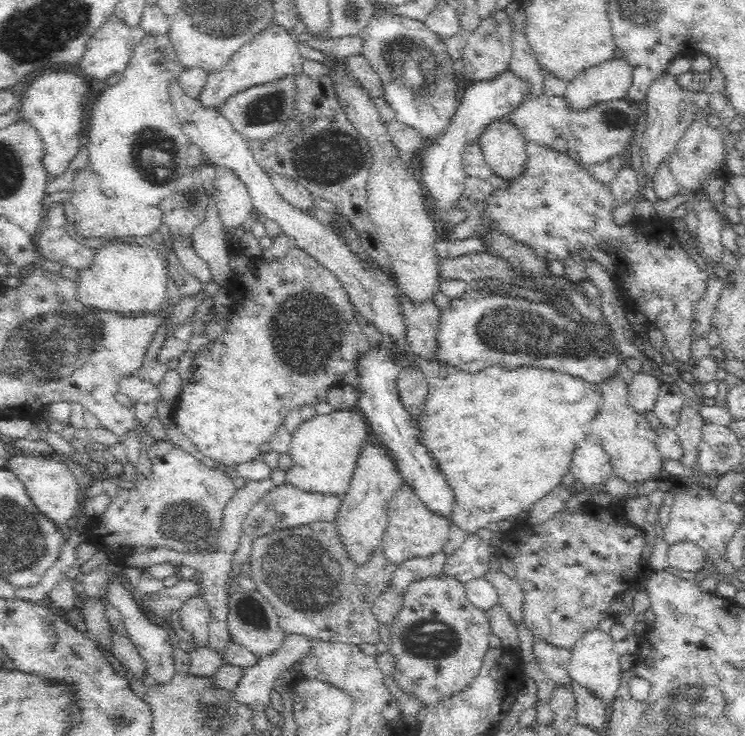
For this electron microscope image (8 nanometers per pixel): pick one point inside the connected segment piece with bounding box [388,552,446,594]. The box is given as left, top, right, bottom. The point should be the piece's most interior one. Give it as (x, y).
(413, 568)

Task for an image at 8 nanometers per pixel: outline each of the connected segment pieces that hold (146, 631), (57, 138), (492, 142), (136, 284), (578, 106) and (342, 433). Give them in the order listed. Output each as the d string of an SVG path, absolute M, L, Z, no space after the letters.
M121 574L112 576L112 579L108 581L106 602L116 606L120 611L129 639L132 641L135 651L144 661L145 672L152 676L156 682L170 682L176 674L174 669L174 650L172 650L172 644L170 643L170 634L158 623L152 624L150 622L147 611L139 602L137 594L126 585Z
M42 70L41 76L30 82L24 96L19 99L20 119L27 119L31 126L38 129L40 139L44 141L44 167L48 178L57 178L64 174L68 164L78 154L82 144L84 114L90 104L90 86L88 82L70 70Z
M500 121L486 127L478 138L490 170L502 180L517 180L526 174L525 138L514 126Z
M112 240L95 249L95 253L92 266L78 271L76 280L76 296L85 306L123 314L156 312L164 306L170 275L166 261L158 250L137 243Z
M614 58L579 72L567 84L563 99L570 111L585 112L598 103L624 99L631 78L625 58Z
M357 407L326 415L316 414L306 424L298 426L289 446L291 466L284 471L287 482L304 492L343 497L349 489L361 447L369 438L366 426L367 420Z

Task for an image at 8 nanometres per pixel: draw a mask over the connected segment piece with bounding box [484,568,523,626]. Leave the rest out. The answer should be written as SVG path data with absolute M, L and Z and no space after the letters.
M488 569L485 572L485 579L492 583L498 594L498 603L508 609L512 619L516 621L516 626L522 622L522 601L523 591L519 584L512 580L501 570Z

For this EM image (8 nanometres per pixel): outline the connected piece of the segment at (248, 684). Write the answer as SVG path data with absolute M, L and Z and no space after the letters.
M285 634L284 642L271 653L266 653L258 657L258 662L254 666L241 668L242 676L231 690L231 697L238 704L243 704L252 710L264 711L270 704L270 692L272 692L276 678L288 671L294 663L308 652L311 641L306 640L303 635Z

